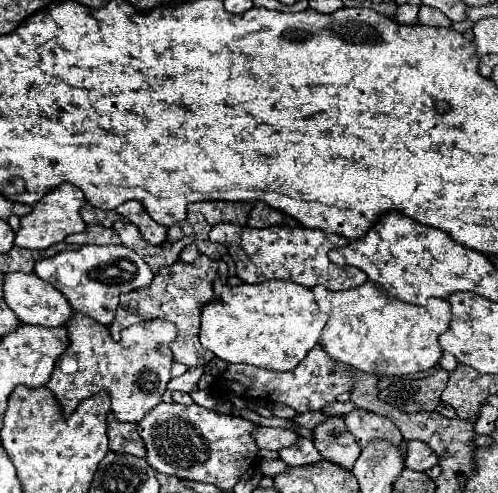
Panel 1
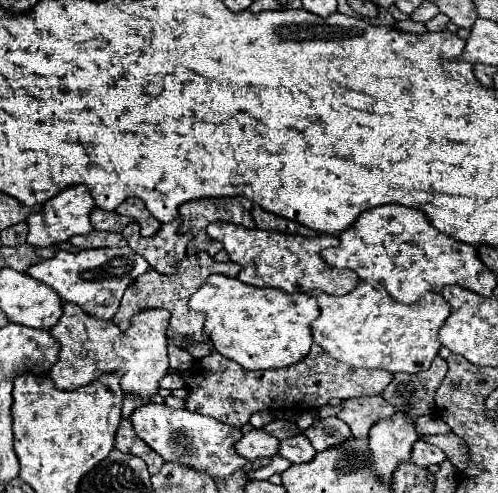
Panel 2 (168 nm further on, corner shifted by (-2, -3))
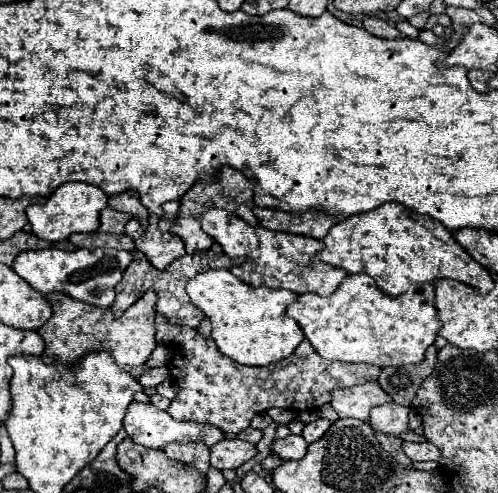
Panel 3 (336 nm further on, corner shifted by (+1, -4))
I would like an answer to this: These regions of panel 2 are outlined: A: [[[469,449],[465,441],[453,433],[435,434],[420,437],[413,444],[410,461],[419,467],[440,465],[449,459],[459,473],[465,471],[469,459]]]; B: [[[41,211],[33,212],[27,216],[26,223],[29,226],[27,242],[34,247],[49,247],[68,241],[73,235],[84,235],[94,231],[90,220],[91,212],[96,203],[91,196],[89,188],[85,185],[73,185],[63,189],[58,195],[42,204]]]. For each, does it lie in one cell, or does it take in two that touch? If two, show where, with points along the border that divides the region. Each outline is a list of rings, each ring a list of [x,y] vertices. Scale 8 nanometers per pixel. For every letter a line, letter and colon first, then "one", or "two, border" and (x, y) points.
A: two, border (419, 438), (435, 444), (447, 458)
B: one

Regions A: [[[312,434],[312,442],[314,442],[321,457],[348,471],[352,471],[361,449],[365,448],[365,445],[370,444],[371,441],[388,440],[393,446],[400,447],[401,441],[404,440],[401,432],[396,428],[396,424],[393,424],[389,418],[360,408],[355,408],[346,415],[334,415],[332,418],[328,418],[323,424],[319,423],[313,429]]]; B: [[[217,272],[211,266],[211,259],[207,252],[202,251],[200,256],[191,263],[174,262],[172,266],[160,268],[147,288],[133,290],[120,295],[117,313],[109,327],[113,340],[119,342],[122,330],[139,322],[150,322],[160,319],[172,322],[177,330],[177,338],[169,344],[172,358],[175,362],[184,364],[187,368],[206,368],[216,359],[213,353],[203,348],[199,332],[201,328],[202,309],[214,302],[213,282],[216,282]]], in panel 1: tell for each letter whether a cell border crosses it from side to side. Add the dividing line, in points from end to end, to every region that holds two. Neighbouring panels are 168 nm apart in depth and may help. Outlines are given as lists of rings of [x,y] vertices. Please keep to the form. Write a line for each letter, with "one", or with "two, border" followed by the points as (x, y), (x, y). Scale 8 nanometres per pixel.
A: two, border (341, 416), (346, 430), (361, 448)
B: one

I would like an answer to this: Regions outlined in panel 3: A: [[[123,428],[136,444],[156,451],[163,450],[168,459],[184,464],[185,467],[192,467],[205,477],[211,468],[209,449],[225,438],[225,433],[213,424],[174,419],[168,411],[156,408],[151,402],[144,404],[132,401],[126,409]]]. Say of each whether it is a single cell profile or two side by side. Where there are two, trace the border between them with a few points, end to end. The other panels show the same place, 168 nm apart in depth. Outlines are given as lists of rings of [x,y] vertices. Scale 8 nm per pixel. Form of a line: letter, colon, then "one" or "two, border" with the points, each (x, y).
A: two, border (162, 449), (172, 442), (201, 442), (208, 449)

